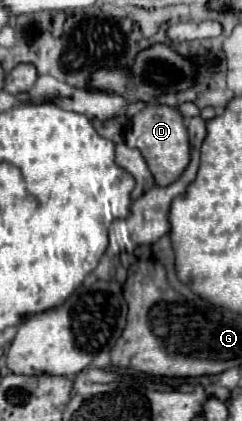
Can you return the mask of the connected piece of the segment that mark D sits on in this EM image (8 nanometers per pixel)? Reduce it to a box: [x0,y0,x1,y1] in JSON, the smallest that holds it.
[129,106,189,186]

